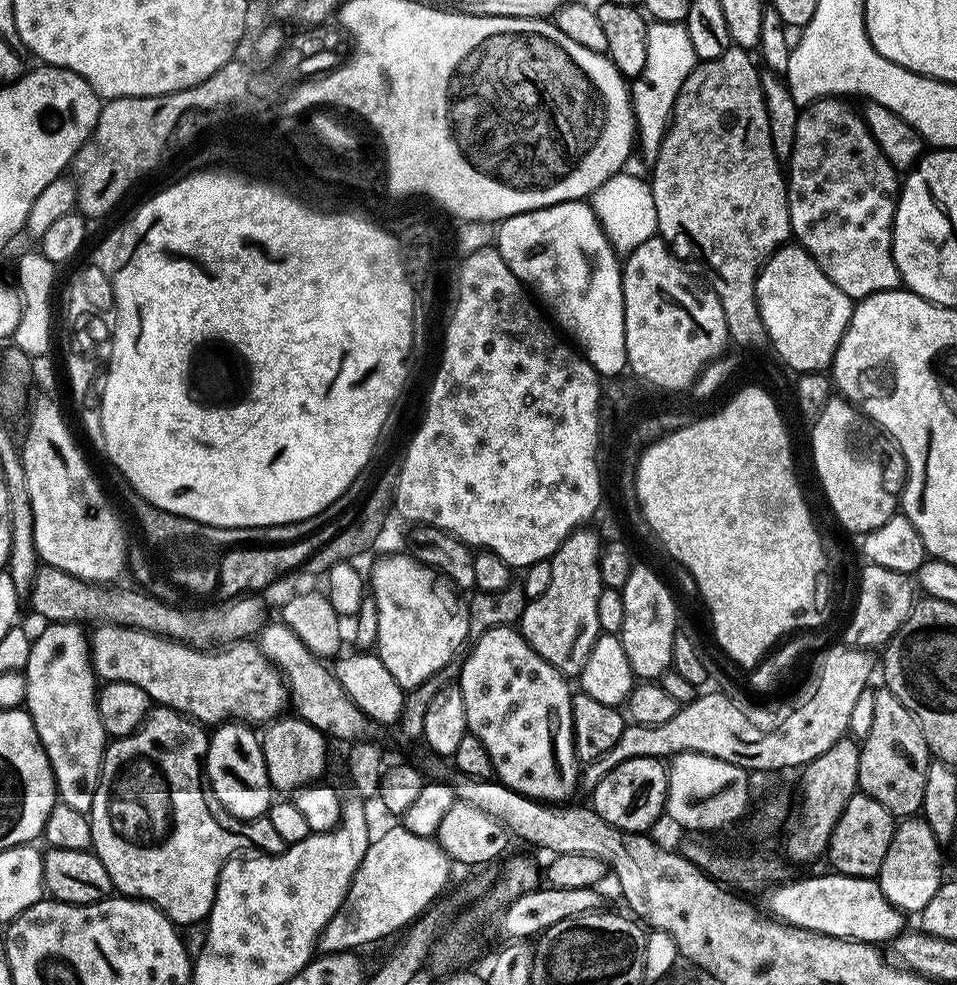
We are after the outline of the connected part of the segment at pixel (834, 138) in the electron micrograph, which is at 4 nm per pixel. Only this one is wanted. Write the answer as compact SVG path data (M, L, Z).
M821 98L813 100L811 104L807 105L801 111L798 118L798 126L796 127L792 155L790 157L792 165L789 168L787 165L786 168L788 209L790 210L790 222L792 223L792 236L795 239L800 239L797 240L799 247L807 250L824 267L824 273L836 283L838 290L842 290L853 298L863 298L865 296L873 296L875 292L893 291L902 280L900 268L896 264L896 258L892 252L892 223L896 218L896 199L900 196L902 180L891 161L884 156L882 149L873 140L871 131L865 124L863 115L857 109L855 112L854 109L847 108L844 104L847 103L840 98Z

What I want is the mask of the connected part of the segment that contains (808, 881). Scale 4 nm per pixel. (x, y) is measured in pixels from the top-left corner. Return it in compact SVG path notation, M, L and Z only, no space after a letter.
M808 876L805 880L791 879L769 891L767 915L773 920L781 920L784 924L793 924L806 930L814 930L818 934L826 934L834 938L846 938L857 940L863 944L875 944L877 946L887 945L896 939L901 932L905 931L905 913L896 908L882 894L879 883L875 879L866 876Z

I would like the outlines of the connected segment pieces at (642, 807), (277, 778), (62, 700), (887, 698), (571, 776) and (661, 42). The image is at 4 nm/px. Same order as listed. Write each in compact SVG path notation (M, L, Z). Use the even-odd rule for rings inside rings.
M649 756L630 758L605 774L591 792L591 807L595 808L602 818L606 818L610 826L627 832L647 833L648 827L659 816L665 815L668 802L668 770L661 761Z
M288 715L271 721L262 732L268 777L273 789L280 791L281 788L284 791L281 793L284 794L292 794L301 788L307 788L323 777L320 775L328 768L328 743L330 743L325 733L295 715Z
M49 623L44 627L40 637L33 639L30 662L23 671L28 679L24 704L56 775L59 799L88 814L101 787L100 771L106 768L106 733L96 705L98 677L92 667L90 640L79 623Z
M877 691L874 698L874 722L860 744L858 762L859 791L882 802L893 817L907 818L923 809L926 794L926 774L930 763L928 743L916 715L892 692Z
M505 626L502 628L491 628L483 632L475 641L476 645L472 648L472 653L468 657L463 657L460 665L460 679L458 681L462 690L462 698L466 702L466 722L468 723L468 731L480 739L482 746L486 746L486 750L490 754L490 762L492 763L492 771L495 779L505 784L510 790L514 790L518 794L528 796L531 800L541 802L564 802L569 799L568 796L576 788L576 780L578 784L578 761L576 759L576 747L572 741L572 698L573 689L568 689L569 681L554 666L550 666L550 662L546 662L536 651L524 641L524 636L515 627Z
M653 21L647 30L647 56L643 74L637 77L630 88L632 110L636 118L638 148L652 164L660 153L661 142L668 131L668 126L676 104L677 94L686 78L697 66L693 43L683 23L662 23Z

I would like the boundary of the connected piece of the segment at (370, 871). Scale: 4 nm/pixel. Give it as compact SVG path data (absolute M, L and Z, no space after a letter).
M403 826L384 832L382 838L369 843L366 858L362 858L362 866L358 866L354 874L343 906L322 930L319 951L327 954L360 950L363 944L372 944L383 936L407 929L417 917L432 908L437 897L445 891L443 888L448 884L452 868L453 861L433 837L410 834Z

